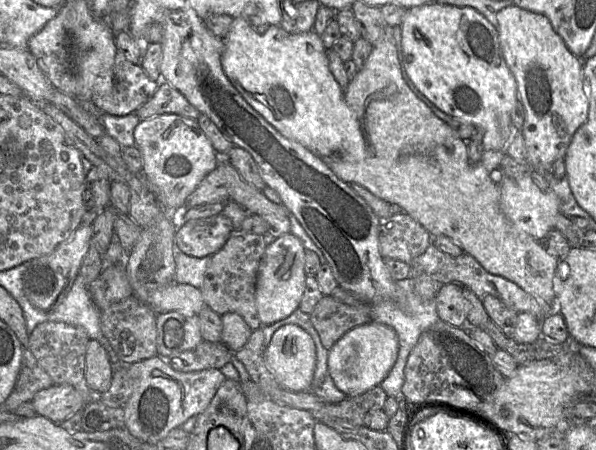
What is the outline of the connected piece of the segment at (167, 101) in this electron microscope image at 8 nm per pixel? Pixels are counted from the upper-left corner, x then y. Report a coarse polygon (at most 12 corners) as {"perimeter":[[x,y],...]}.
{"perimeter":[[159,82],[135,114],[140,120],[177,114],[197,121],[200,112],[177,89]]}

